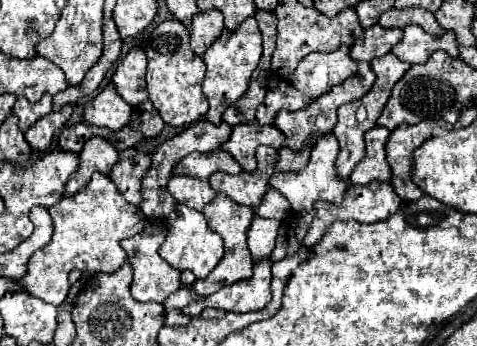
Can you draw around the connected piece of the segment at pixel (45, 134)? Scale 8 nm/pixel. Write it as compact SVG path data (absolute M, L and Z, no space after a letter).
M62 106L60 112L52 112L44 118L40 118L24 136L28 140L28 144L32 146L32 150L44 152L50 148L54 136L64 128L64 124L68 122L72 114L72 106Z

